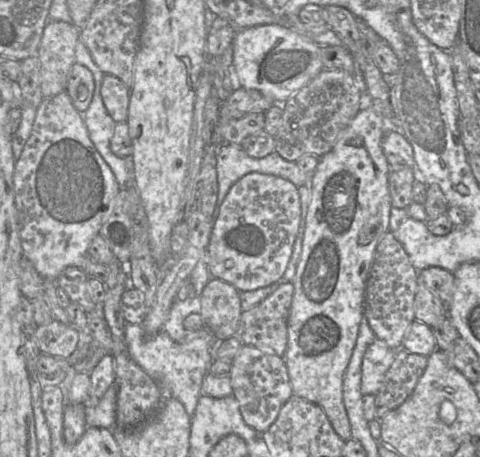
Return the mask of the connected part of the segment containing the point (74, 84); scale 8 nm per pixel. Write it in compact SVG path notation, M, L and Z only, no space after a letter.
M75 63L69 73L66 92L69 94L73 106L81 114L88 109L95 90L92 72L85 66Z

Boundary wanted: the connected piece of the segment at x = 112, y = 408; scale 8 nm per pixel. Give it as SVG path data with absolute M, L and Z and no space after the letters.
M114 383L102 398L86 403L85 417L87 426L113 430L117 426L116 400L117 386Z

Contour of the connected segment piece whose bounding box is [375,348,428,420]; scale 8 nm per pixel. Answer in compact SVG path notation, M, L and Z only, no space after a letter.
M400 348L375 396L375 418L381 420L412 394L427 366L428 357Z

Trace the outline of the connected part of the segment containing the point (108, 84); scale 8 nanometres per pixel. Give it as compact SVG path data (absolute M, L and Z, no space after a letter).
M104 74L101 96L103 103L116 123L127 121L130 103L130 88L118 77Z

